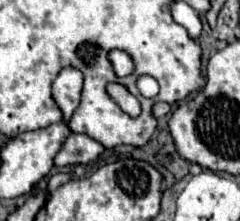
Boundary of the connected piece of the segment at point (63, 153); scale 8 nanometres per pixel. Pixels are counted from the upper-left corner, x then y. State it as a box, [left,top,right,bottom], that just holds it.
[54,134,104,166]

